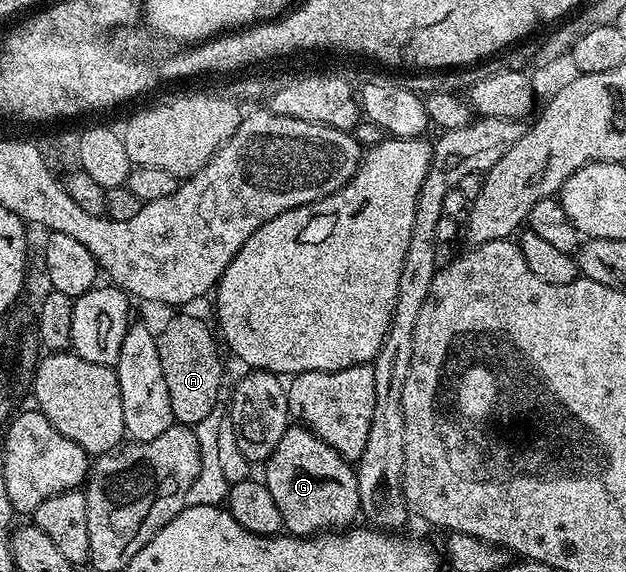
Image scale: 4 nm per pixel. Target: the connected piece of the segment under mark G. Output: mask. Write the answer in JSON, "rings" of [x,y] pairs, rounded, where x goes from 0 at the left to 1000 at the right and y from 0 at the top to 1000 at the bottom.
{"rings":[[[463,743],[457,757],[450,757],[450,771],[444,771],[444,785],[420,811],[419,843],[431,855],[431,869],[438,869],[438,883],[444,883],[444,897],[450,897],[452,927],[463,935],[487,939],[516,932],[532,925],[550,925],[570,913],[575,900],[575,871],[572,869],[572,841],[567,815],[521,778],[498,753],[484,743]]]}

